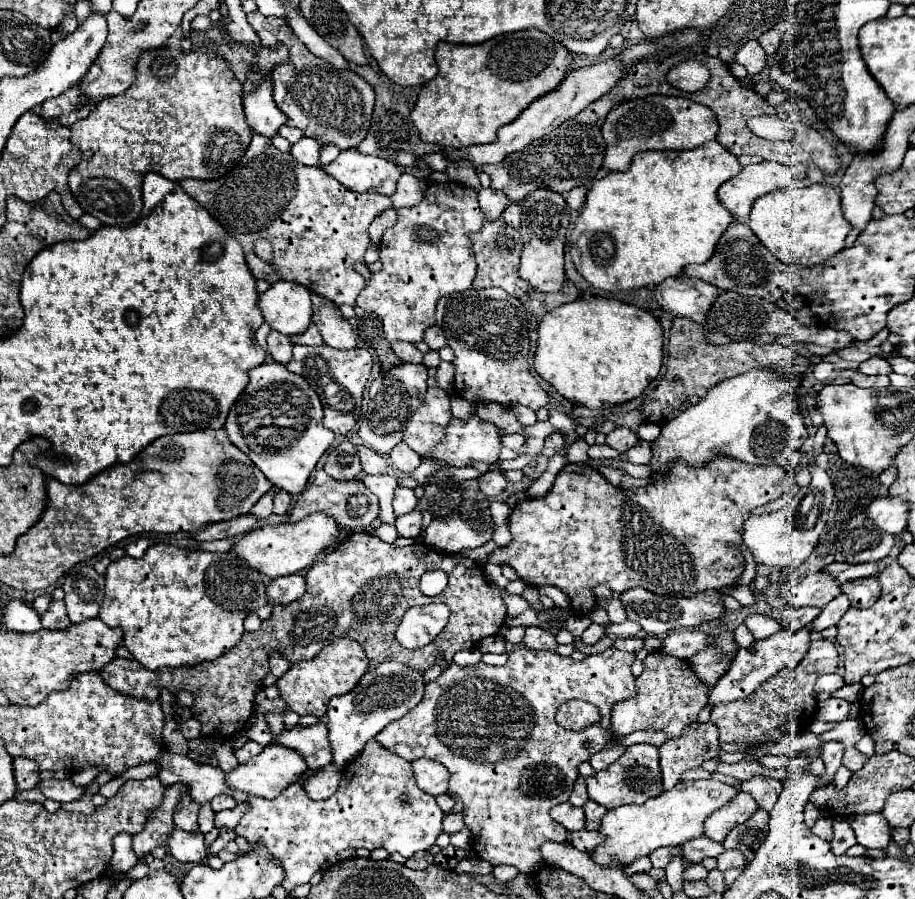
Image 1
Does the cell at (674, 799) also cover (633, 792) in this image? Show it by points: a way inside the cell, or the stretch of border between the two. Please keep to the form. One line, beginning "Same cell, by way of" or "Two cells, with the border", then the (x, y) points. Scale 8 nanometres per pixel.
Two cells, with the border (609, 810), (627, 804), (645, 803), (646, 801), (648, 801), (648, 799), (660, 795), (660, 793), (662, 793), (663, 790)

